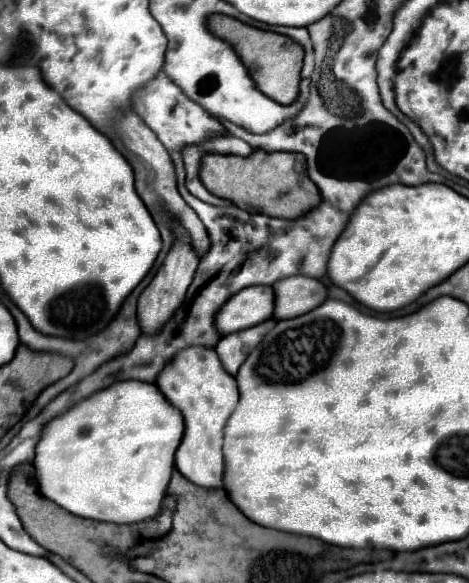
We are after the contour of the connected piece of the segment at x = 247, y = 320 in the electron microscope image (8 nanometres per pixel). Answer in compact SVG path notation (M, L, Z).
M250 286L230 298L218 314L218 330L224 334L258 326L274 316L274 288Z

